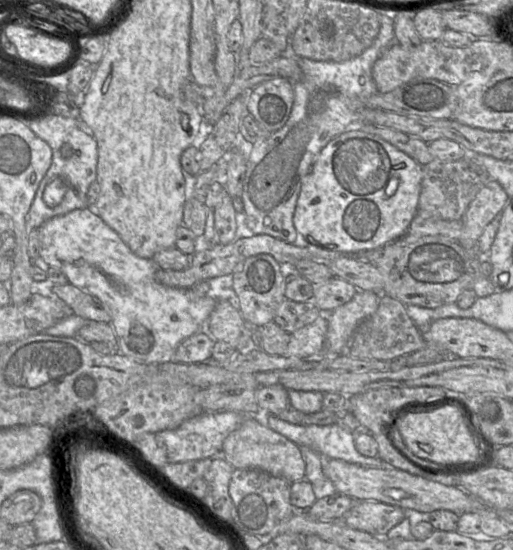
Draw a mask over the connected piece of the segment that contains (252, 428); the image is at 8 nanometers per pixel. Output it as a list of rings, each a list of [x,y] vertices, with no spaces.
[[[246,416],[243,423],[236,430],[231,432],[224,440],[221,456],[235,469],[260,469],[275,477],[281,477],[290,483],[305,479],[306,464],[300,447],[283,435],[262,425],[253,416]]]

